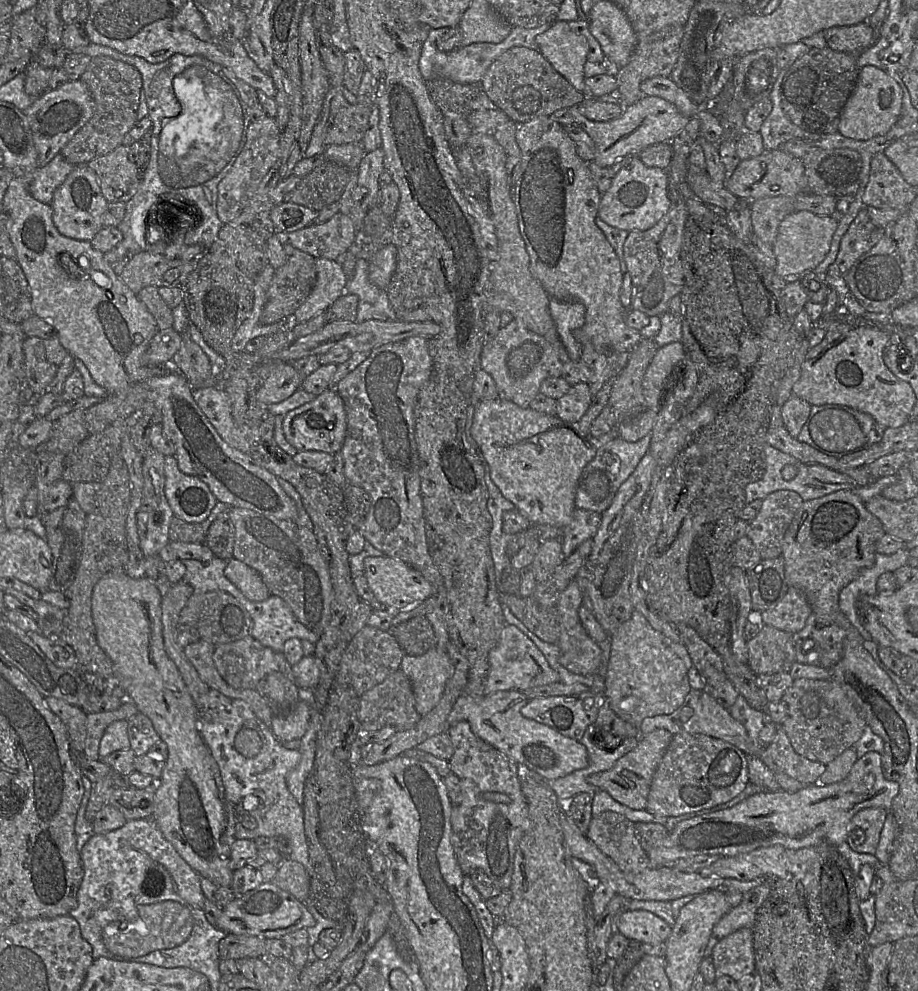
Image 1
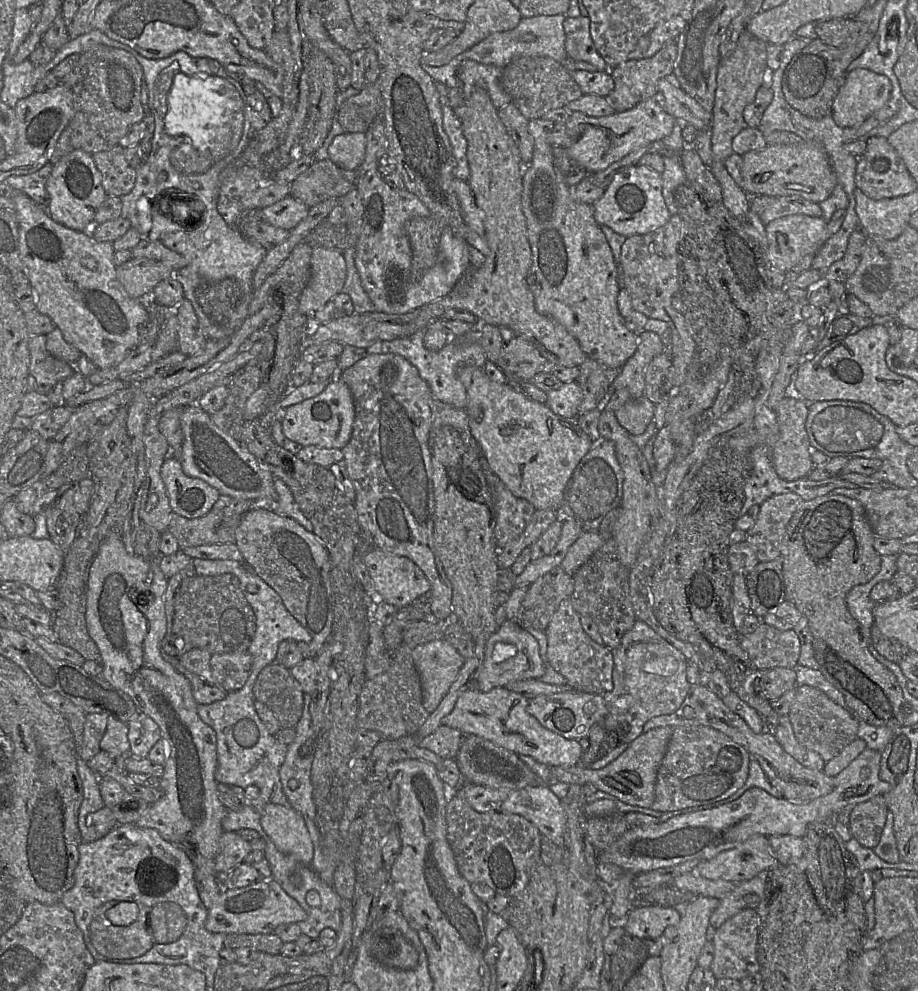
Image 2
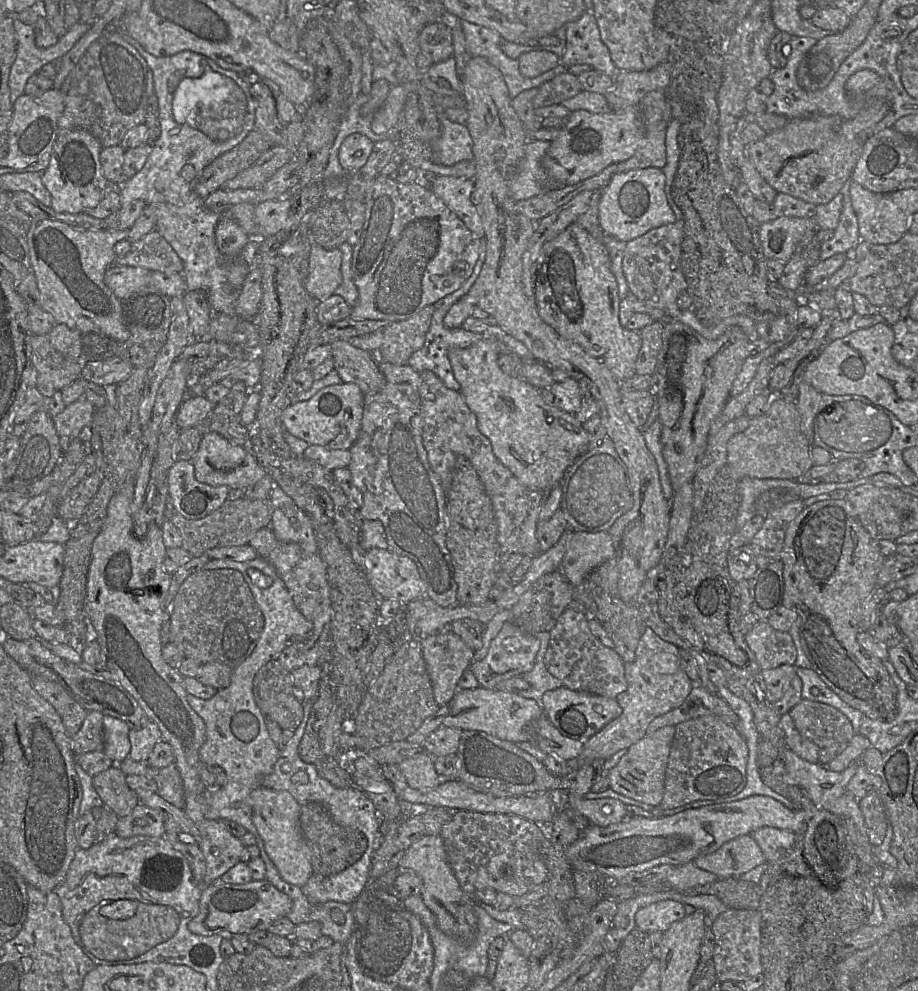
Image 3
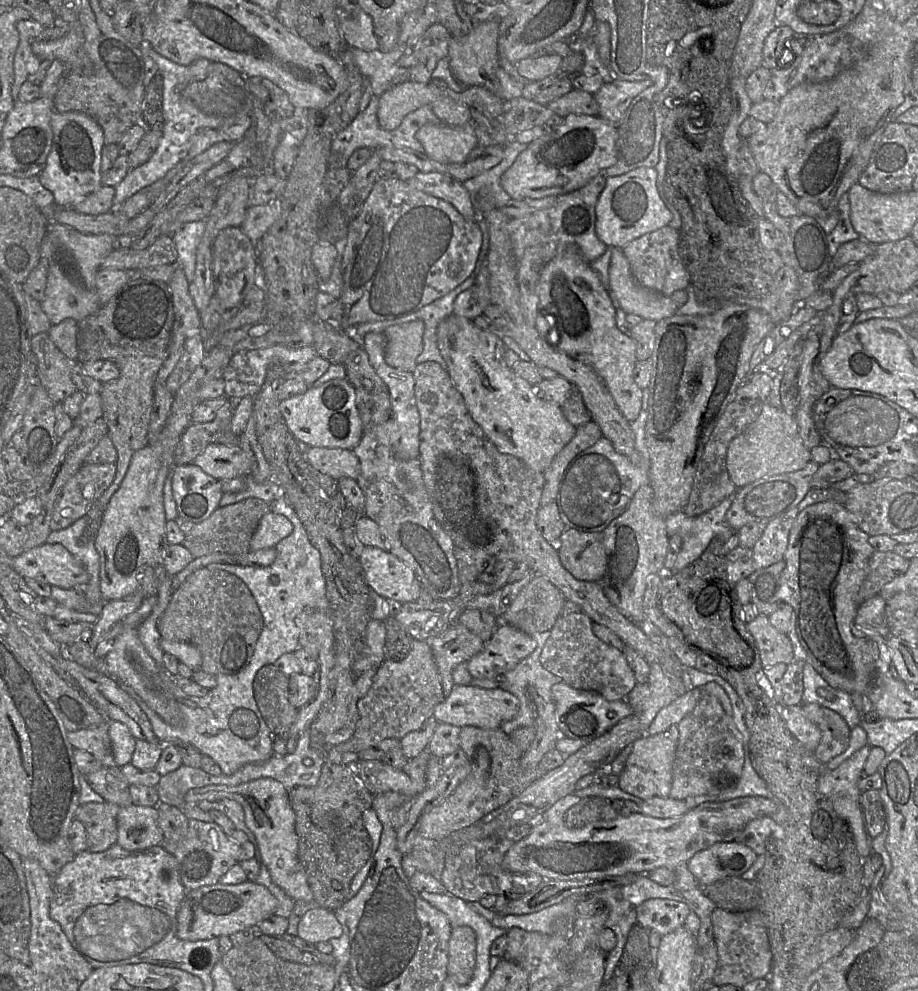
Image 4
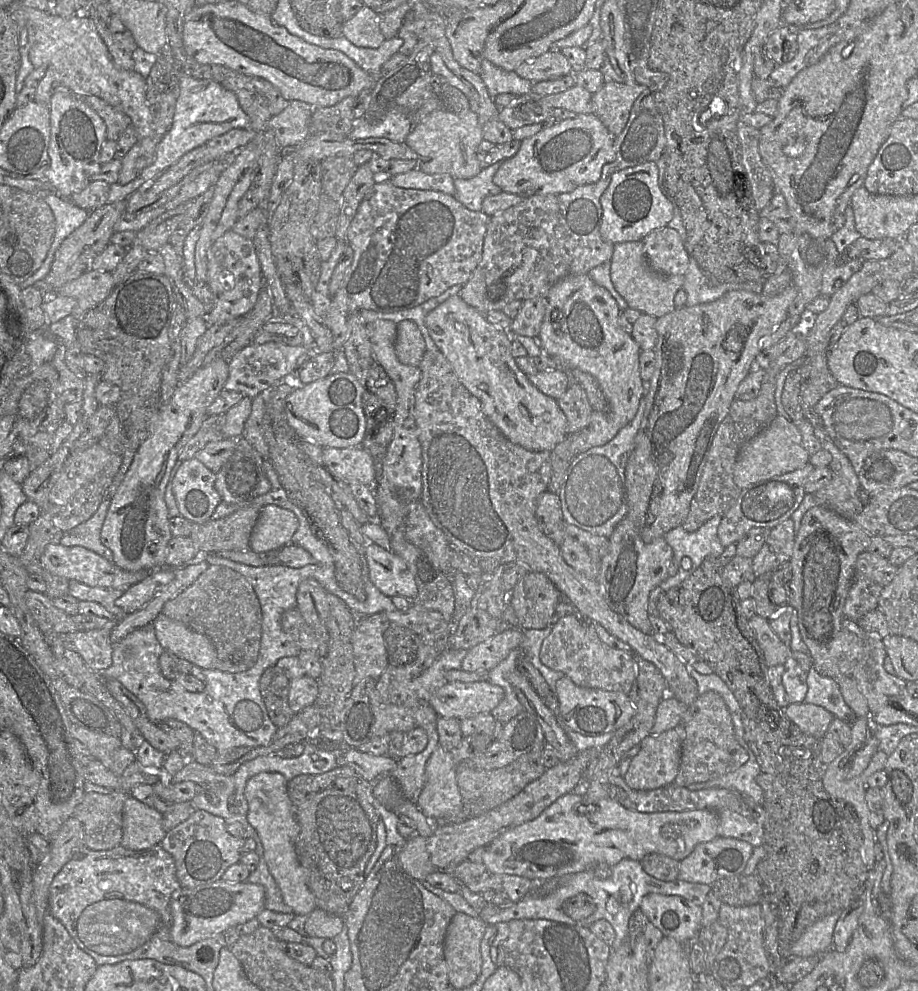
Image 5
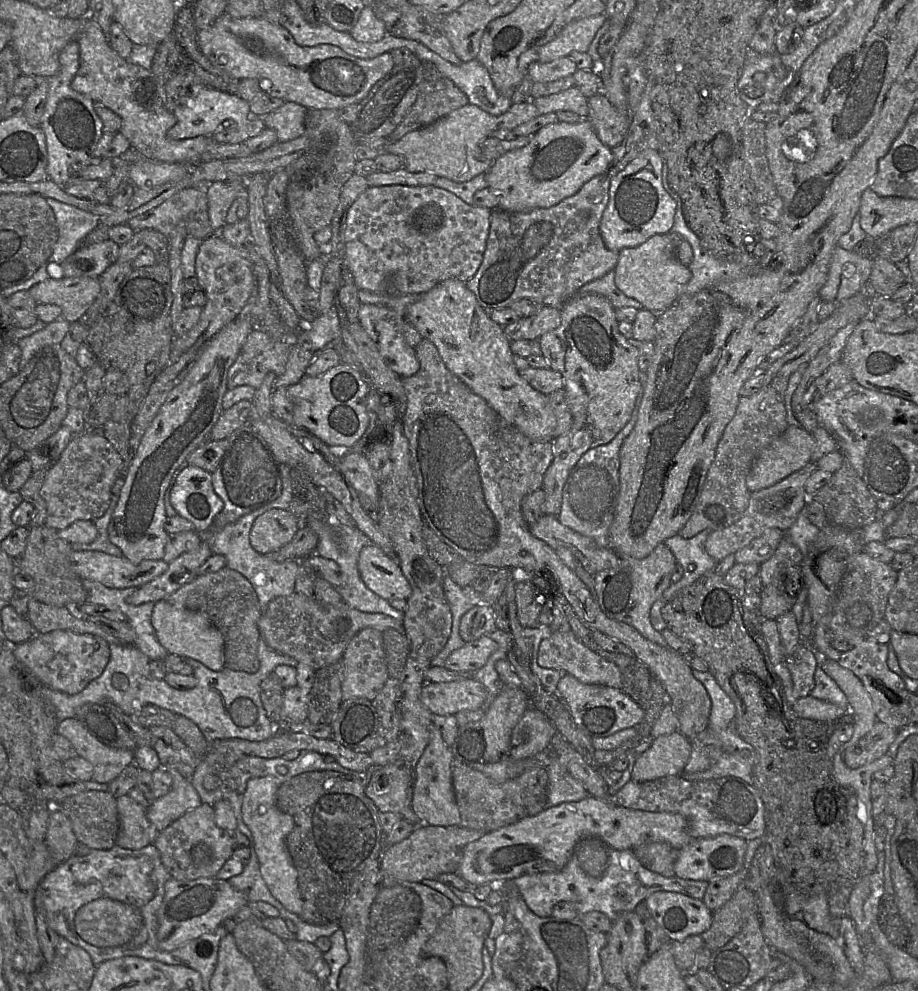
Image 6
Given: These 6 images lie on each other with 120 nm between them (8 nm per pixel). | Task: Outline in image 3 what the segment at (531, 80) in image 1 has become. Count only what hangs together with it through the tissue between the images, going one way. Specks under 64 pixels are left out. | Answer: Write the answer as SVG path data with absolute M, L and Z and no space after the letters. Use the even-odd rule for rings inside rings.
M562 72L537 88L533 106L541 108L562 103L583 91L578 77L570 72Z

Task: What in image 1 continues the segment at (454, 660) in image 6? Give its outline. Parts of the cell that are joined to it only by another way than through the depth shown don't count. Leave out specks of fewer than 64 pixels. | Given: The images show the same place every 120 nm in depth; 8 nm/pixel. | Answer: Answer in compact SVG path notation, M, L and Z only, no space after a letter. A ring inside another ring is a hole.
M505 624L499 641L488 655L489 672L485 695L503 690L525 692L530 688L560 681L559 674L550 667L543 653L519 628Z

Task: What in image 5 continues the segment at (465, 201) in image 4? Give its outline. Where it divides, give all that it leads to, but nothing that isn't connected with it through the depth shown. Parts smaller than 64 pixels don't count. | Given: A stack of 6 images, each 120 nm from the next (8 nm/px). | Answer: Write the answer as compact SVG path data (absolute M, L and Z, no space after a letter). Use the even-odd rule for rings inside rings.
M411 170L406 173L390 175L389 181L397 186L420 190L434 190L448 195L454 195L454 178L447 173L426 173Z

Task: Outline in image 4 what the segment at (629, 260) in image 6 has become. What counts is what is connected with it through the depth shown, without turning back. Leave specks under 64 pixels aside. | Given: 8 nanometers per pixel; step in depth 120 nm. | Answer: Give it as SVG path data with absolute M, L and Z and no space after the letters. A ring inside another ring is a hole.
M612 248L609 282L620 308L627 315L635 314L656 323L677 315L671 297L648 290L636 282L622 248Z

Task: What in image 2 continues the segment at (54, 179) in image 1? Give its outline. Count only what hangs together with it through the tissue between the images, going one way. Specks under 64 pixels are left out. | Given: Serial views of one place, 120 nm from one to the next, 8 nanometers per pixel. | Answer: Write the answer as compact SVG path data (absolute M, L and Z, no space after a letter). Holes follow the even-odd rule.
M46 163L38 171L26 175L13 175L8 177L6 183L15 190L28 195L34 202L47 209L50 196L46 190L47 180L52 172L53 163Z

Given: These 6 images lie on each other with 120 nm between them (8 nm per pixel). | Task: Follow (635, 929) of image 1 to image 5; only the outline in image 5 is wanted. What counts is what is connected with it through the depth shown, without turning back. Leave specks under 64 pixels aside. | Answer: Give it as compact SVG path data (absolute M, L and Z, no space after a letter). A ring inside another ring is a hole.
M647 894L639 909L665 937L688 945L702 928L702 906L676 895Z

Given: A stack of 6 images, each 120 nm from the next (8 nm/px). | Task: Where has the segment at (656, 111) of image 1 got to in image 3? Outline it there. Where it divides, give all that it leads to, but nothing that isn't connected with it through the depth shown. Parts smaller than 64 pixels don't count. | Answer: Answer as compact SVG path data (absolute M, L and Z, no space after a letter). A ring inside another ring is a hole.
M639 107L622 112L594 114L584 110L570 112L559 135L550 141L541 164L547 176L557 186L569 186L599 174L612 164L631 158L645 137Z

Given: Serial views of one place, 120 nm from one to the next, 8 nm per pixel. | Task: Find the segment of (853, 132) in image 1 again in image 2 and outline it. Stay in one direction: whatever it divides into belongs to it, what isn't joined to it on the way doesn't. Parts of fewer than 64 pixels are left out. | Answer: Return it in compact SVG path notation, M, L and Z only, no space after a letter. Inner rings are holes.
M867 68L848 73L832 106L832 117L843 128L861 125L889 100L890 79Z

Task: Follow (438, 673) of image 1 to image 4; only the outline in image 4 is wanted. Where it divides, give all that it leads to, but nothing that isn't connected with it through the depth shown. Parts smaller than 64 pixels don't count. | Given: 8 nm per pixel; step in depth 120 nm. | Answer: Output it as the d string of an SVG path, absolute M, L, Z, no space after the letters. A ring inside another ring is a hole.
M454 623L449 629L429 641L441 677L446 698L453 686L453 669L479 653L485 642L465 626Z

